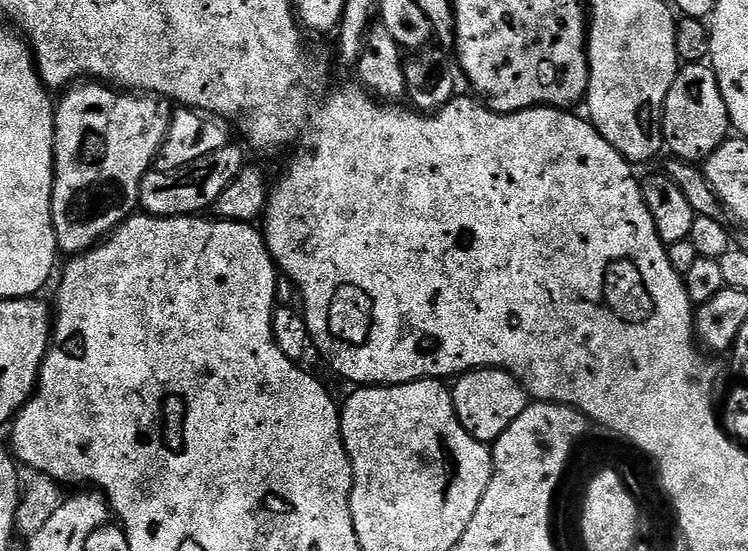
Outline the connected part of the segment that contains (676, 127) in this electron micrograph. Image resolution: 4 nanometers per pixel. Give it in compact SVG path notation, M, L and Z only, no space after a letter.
M684 64L680 73L674 78L674 86L670 86L670 94L666 94L666 102L664 103L664 143L667 151L672 151L671 155L678 160L686 160L689 162L703 162L708 159L710 154L714 154L714 150L718 150L718 146L722 146L724 141L729 139L730 129L732 128L732 119L728 117L726 110L726 102L722 98L722 90L718 86L718 78L716 72L707 64Z

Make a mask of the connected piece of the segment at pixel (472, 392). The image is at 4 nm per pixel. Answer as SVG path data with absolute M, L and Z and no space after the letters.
M476 368L465 372L451 385L450 391L458 422L462 422L473 438L487 445L495 442L530 403L530 397L520 382L500 368Z

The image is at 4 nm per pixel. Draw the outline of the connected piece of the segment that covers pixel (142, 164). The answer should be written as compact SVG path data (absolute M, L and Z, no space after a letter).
M80 82L61 96L64 97L55 105L56 173L52 183L52 217L57 249L71 258L96 247L140 208L142 178L153 171L156 155L160 153L172 121L173 109L163 98L117 90L104 82Z

